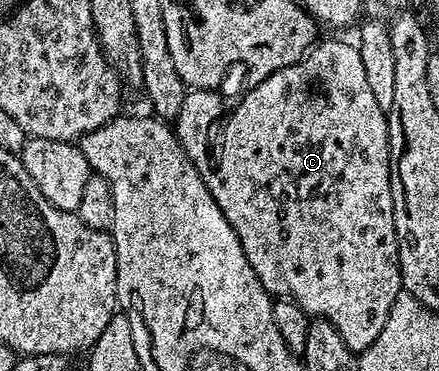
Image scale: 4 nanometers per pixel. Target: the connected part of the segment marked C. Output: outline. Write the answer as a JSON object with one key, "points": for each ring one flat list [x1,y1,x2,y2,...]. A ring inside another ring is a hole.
{"points":[[317,42,312,50,294,65,284,67,272,75,268,75,260,83,249,86,244,100,232,111,228,124,224,127,224,140,220,143,220,160,216,163,216,155,212,152,212,139,208,134,212,131,212,95,208,89,192,89,182,101,182,109,174,120,174,130,184,152,188,154,192,164,200,171,206,189,214,197,218,209,230,221,236,230,238,241,242,245,242,253,246,253,246,261,250,261,250,269,262,281,269,295,287,297,297,303,310,317,319,317,330,321,338,329,342,341,354,352,365,351,374,345,374,337,382,333,382,325,386,325,386,317,390,317,390,305,400,295,400,262,398,261,398,241,394,233,394,201,392,200,392,164,388,158,388,116,378,107,374,92,366,81,365,66,359,55,359,46,348,43]]}

